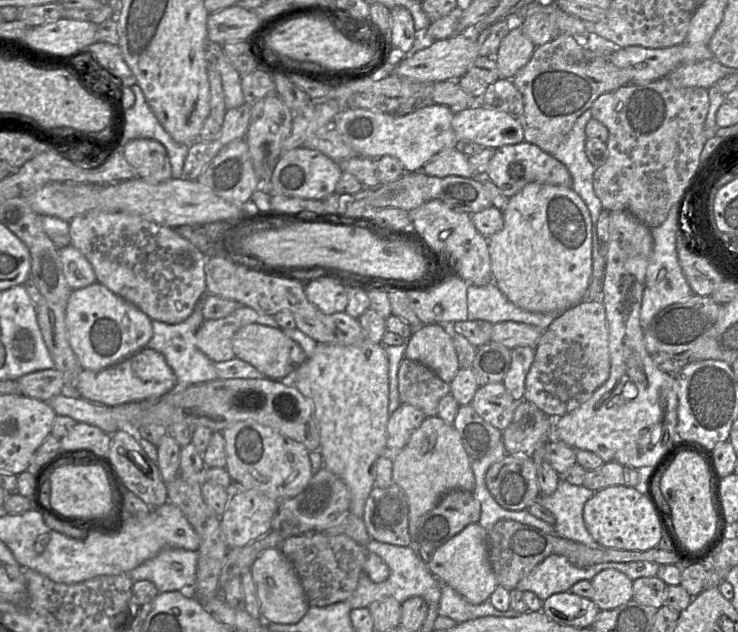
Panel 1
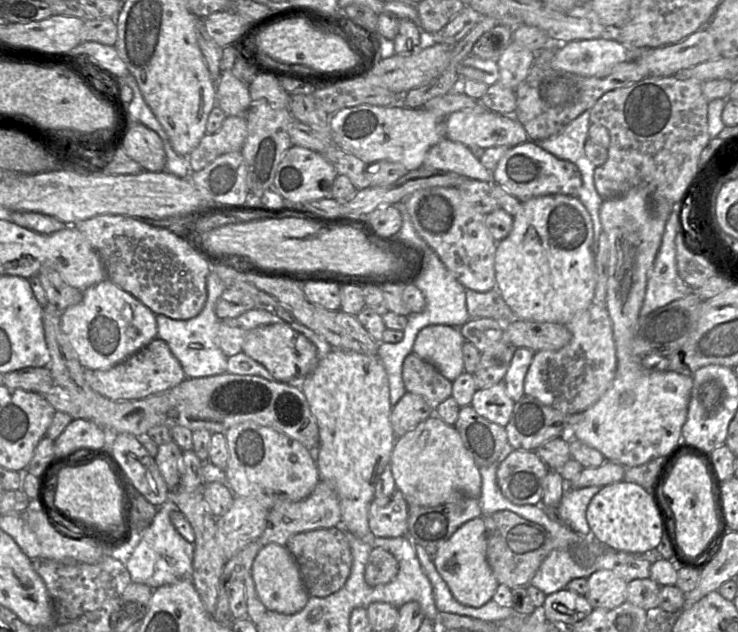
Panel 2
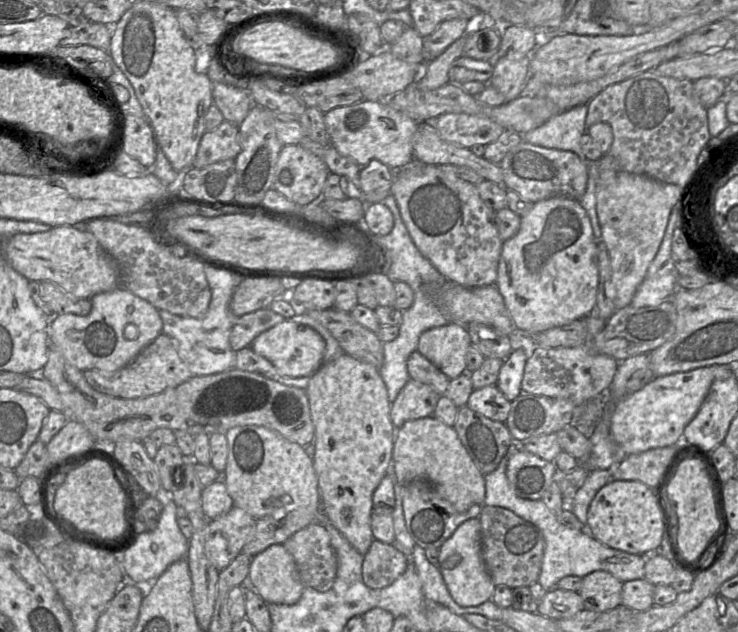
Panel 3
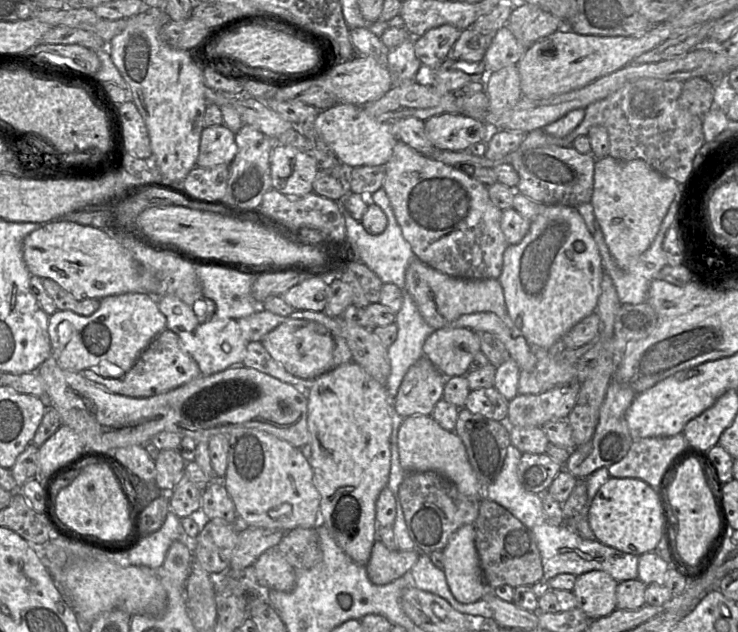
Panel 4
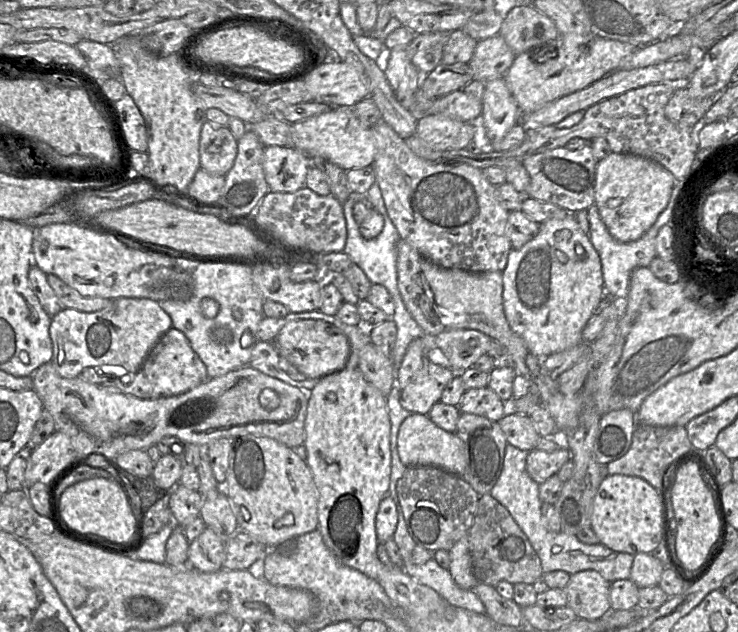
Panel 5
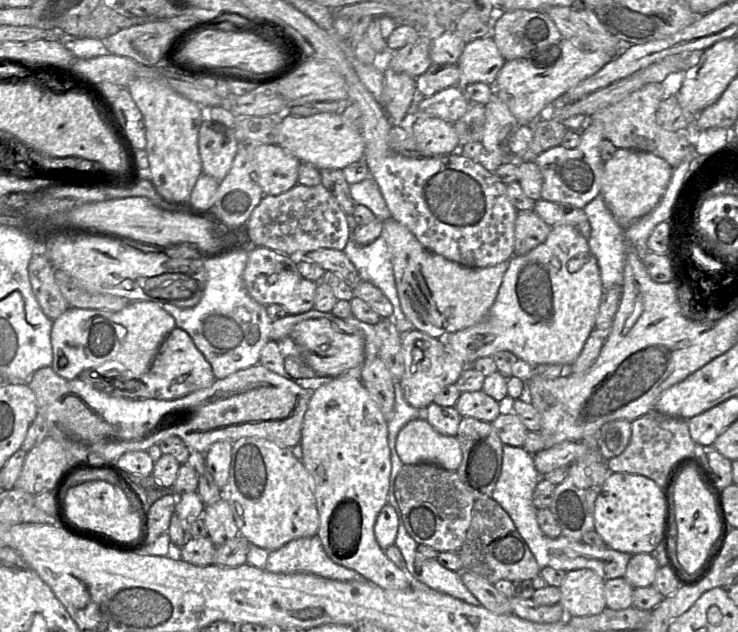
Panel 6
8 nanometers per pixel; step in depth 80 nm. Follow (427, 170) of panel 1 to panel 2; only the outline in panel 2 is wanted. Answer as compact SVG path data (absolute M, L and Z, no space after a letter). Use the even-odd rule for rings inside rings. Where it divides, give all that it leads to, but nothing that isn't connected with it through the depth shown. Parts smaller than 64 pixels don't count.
M444 137L427 152L423 167L454 172L467 178L492 181L492 171L486 169L469 147Z

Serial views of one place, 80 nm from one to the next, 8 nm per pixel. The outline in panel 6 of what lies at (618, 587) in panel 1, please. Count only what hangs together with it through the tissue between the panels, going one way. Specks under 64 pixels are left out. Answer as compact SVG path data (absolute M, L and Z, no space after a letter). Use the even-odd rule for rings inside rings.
M591 569L569 571L559 586L559 603L568 616L599 614L607 607L604 585L605 580Z

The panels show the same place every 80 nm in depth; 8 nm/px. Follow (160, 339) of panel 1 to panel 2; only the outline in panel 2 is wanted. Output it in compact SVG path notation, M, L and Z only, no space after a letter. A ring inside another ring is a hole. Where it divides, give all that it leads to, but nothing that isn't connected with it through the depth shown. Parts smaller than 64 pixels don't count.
M210 271L207 276L207 301L203 310L189 320L176 320L163 314L156 315L157 338L165 341L173 355L179 360L187 378L199 378L227 373L228 357L219 347L220 321L215 306L226 287L219 276Z

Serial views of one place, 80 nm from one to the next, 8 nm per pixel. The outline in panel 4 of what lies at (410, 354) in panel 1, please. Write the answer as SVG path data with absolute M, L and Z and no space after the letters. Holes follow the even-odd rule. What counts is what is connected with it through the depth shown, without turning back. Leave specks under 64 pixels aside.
M442 328L432 332L423 353L445 377L465 376L480 350L477 332L469 328Z

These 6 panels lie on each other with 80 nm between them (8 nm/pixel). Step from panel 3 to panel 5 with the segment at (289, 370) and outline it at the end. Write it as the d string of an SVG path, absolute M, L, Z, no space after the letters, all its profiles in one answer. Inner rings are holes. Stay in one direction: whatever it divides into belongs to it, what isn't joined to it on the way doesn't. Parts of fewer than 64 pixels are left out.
M321 319L289 321L274 340L281 357L308 379L321 379L347 367L350 342L341 329Z

